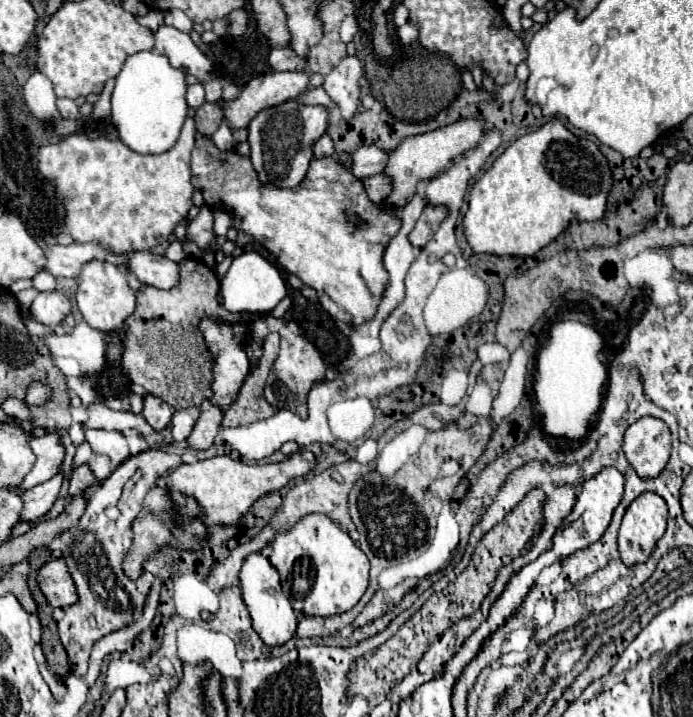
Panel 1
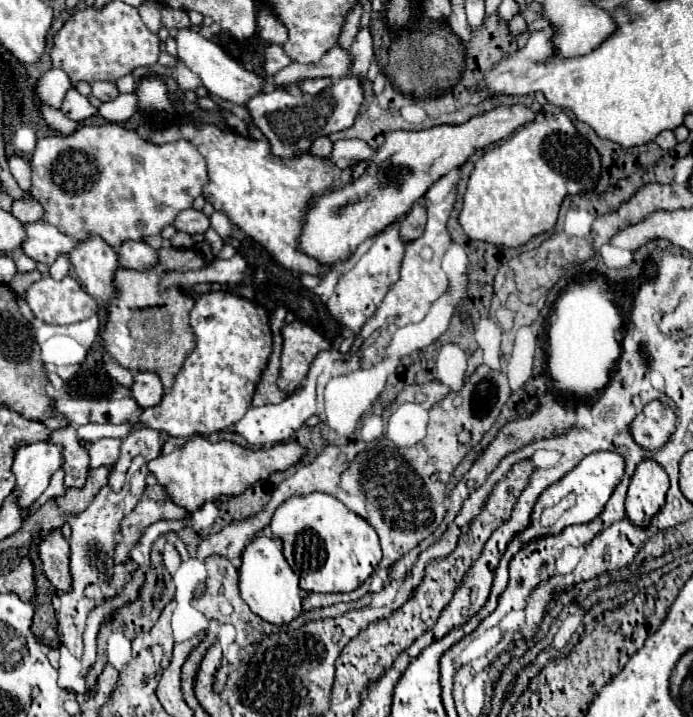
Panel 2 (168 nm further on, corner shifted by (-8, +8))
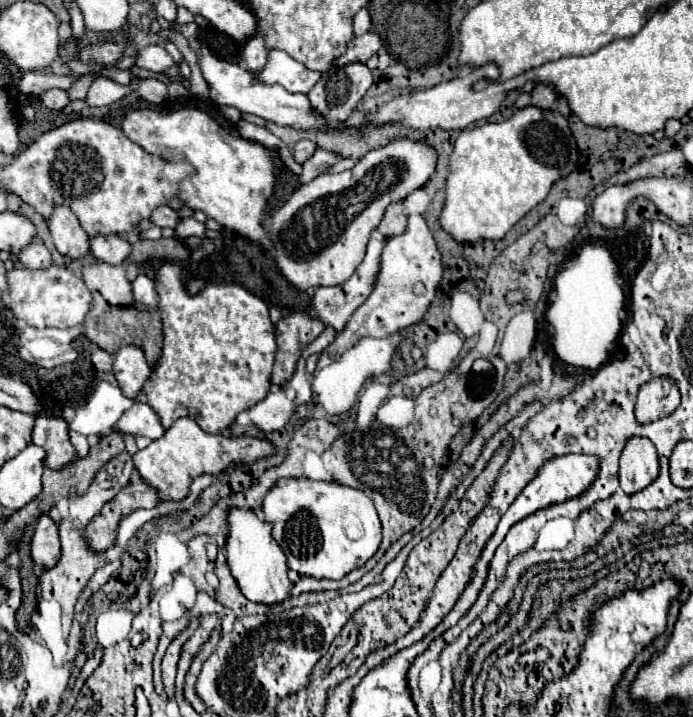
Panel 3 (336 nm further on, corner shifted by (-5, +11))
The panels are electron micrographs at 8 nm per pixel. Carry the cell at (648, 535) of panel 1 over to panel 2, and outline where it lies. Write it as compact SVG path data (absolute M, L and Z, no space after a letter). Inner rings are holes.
M642 460L636 466L636 472L628 486L628 518L638 526L646 526L652 516L664 506L668 486L668 474L664 468L660 468L660 464L656 464L656 460Z

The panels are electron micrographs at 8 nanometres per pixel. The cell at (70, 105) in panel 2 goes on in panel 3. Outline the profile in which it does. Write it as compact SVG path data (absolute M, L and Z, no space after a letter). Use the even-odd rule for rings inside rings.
M49 89L49 93L43 93L41 101L43 101L45 107L55 109L55 111L61 111L71 103L67 91L63 91L63 89Z

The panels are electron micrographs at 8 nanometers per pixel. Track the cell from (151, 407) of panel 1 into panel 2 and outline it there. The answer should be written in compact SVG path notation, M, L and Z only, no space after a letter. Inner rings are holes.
M136 372L134 374L134 384L132 384L130 390L132 390L132 398L136 398L136 404L140 408L156 406L164 396L162 382L152 372Z

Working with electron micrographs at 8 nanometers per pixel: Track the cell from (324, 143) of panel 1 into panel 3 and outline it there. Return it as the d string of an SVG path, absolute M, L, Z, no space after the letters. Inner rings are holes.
M303 139L295 145L295 151L293 151L293 157L297 163L305 163L309 157L313 157L317 149L317 143L315 141L309 141L309 139Z

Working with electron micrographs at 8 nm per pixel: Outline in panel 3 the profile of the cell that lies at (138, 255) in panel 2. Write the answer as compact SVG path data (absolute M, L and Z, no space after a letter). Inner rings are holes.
M105 235L91 239L91 253L111 265L121 265L131 255L131 243L119 235Z

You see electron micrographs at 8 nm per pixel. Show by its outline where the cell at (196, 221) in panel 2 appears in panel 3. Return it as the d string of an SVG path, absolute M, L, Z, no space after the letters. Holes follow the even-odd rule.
M163 205L163 207L157 207L153 213L151 213L151 221L159 227L171 227L175 229L177 223L181 221L179 213L175 209L171 209L169 205Z

